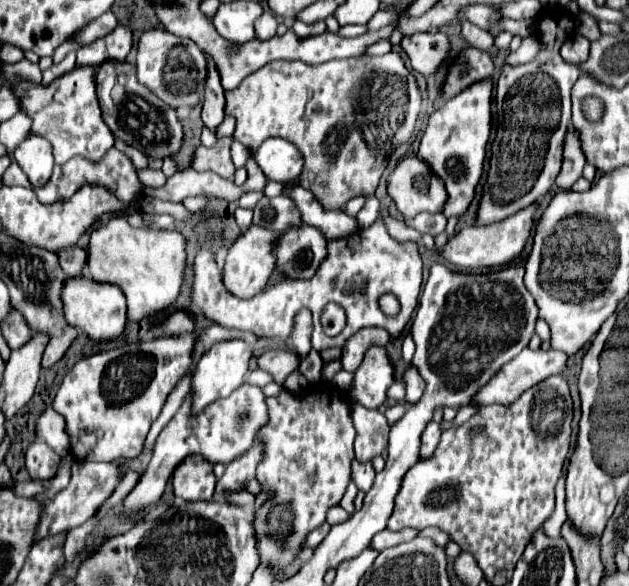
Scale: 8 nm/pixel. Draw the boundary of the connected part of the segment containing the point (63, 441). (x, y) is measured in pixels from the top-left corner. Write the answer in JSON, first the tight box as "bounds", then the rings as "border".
{"bounds":[35,408,69,456],"border":[[[45,408],[45,412],[37,418],[35,434],[43,442],[47,442],[59,456],[65,456],[69,452],[65,420],[53,408]]]}

